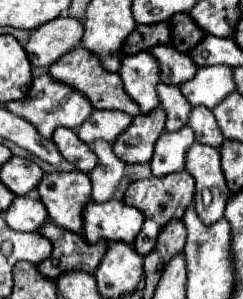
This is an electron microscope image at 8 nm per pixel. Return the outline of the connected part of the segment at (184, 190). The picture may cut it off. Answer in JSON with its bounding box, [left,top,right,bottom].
[123,170,195,256]

